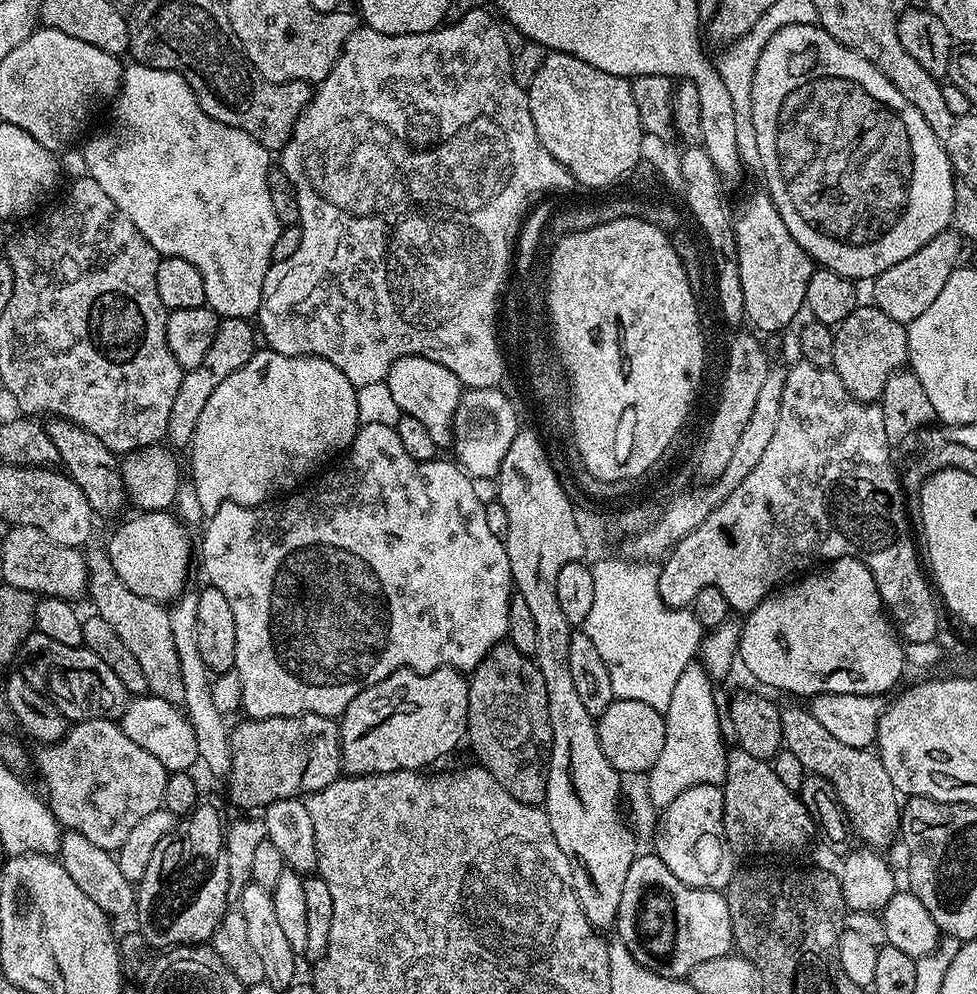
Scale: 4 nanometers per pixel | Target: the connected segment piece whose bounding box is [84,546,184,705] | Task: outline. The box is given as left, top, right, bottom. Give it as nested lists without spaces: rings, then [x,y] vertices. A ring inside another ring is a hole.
[[[89,547],[84,552],[84,561],[88,567],[88,587],[90,597],[92,596],[92,604],[96,607],[93,608],[95,615],[106,618],[106,622],[110,622],[110,627],[116,631],[118,638],[122,638],[123,644],[134,653],[134,659],[139,663],[140,669],[144,671],[148,692],[163,700],[169,700],[172,704],[179,705],[184,698],[182,669],[178,667],[178,650],[174,646],[174,633],[170,630],[168,608],[161,601],[142,598],[142,594],[134,594],[134,590],[130,590],[130,586],[126,586],[126,582],[122,582],[122,578],[118,578],[118,570],[114,570],[114,566],[110,562],[107,547],[91,548]]]

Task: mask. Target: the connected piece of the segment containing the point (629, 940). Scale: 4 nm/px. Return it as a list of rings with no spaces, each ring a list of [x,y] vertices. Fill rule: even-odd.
[[[655,854],[637,855],[630,866],[614,932],[643,968],[673,978],[687,977],[698,962],[729,955],[734,948],[727,895],[720,890],[686,886]]]

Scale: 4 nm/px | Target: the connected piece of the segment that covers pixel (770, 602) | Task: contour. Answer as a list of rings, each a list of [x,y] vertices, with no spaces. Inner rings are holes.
[[[843,556],[821,568],[824,568],[821,572],[809,571],[807,574],[804,574],[809,574],[809,576],[801,575],[799,578],[785,583],[779,590],[773,591],[771,596],[766,597],[754,611],[747,613],[743,617],[744,622],[742,621],[739,639],[739,663],[744,663],[745,670],[758,683],[765,684],[768,688],[777,688],[780,692],[789,692],[792,696],[811,698],[820,696],[824,692],[829,692],[830,694],[862,694],[863,696],[880,696],[885,694],[884,692],[890,691],[899,682],[900,675],[903,674],[904,668],[906,669],[906,648],[883,602],[880,601],[880,591],[870,574],[870,570],[860,560],[854,559],[853,556]]]

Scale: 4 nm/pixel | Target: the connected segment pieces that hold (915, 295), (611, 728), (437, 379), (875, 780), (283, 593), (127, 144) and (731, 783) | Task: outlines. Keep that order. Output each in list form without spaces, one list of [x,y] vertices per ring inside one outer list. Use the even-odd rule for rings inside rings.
[[[955,231],[943,232],[926,242],[922,250],[910,254],[910,258],[890,266],[890,270],[875,277],[871,285],[875,307],[880,308],[882,314],[894,318],[894,322],[905,326],[911,324],[918,314],[922,314],[922,310],[926,310],[926,306],[930,306],[930,302],[934,302],[934,298],[938,298],[942,286],[946,286],[950,274],[958,266],[959,260],[956,259],[960,256],[960,244],[961,237]]]
[[[615,699],[612,704],[606,706],[596,720],[596,729],[598,742],[602,742],[602,754],[606,754],[610,766],[614,766],[621,774],[644,774],[652,769],[658,762],[658,756],[666,742],[664,718],[664,712],[659,712],[645,702]]]
[[[407,356],[398,358],[394,366],[390,366],[386,382],[390,386],[390,395],[394,397],[394,402],[398,402],[403,415],[418,418],[418,422],[422,422],[422,426],[430,430],[430,438],[434,438],[436,445],[453,443],[452,422],[456,418],[462,395],[460,379],[453,372],[446,370],[446,366],[438,362],[430,362],[430,358]]]
[[[785,707],[780,718],[784,748],[797,756],[805,773],[826,778],[826,782],[834,786],[840,805],[844,808],[844,815],[848,817],[851,831],[855,835],[857,832],[864,839],[861,841],[873,850],[884,850],[895,836],[897,839],[902,804],[894,782],[890,782],[890,774],[886,774],[886,766],[882,766],[879,755],[866,748],[846,746],[843,742],[838,742],[838,738],[833,738],[807,707]]]
[[[361,424],[356,430],[356,436],[352,440],[352,445],[343,453],[342,459],[344,461],[337,468],[329,467],[327,469],[329,472],[325,476],[317,475],[315,477],[315,480],[317,479],[316,485],[313,488],[308,488],[309,486],[301,487],[299,490],[285,495],[281,499],[285,499],[281,504],[268,502],[263,506],[254,508],[238,506],[237,504],[223,504],[218,506],[215,514],[207,517],[206,523],[203,525],[204,541],[201,544],[199,541],[198,544],[198,560],[199,563],[200,560],[204,563],[204,572],[208,575],[207,583],[213,588],[222,590],[222,595],[230,602],[230,610],[234,613],[234,634],[236,635],[236,667],[234,670],[242,678],[242,702],[240,703],[240,708],[244,712],[243,715],[249,720],[261,720],[262,718],[274,718],[275,716],[300,716],[304,712],[313,712],[319,716],[336,718],[346,710],[346,706],[350,706],[350,702],[354,698],[358,698],[358,694],[362,694],[362,690],[382,682],[382,678],[399,672],[402,668],[408,668],[412,672],[432,672],[435,668],[457,668],[462,673],[471,673],[472,669],[479,666],[482,662],[482,658],[486,658],[486,654],[491,648],[495,644],[501,643],[508,635],[510,602],[514,595],[512,567],[510,566],[510,558],[508,557],[505,541],[501,537],[495,536],[490,531],[490,525],[486,523],[485,501],[483,499],[480,500],[479,494],[476,493],[475,486],[477,487],[477,485],[474,483],[473,477],[469,476],[460,467],[459,463],[453,462],[451,459],[448,461],[443,460],[443,458],[434,460],[415,460],[410,458],[410,454],[406,454],[406,450],[402,450],[402,442],[399,440],[395,428],[390,426]]]
[[[129,63],[120,79],[115,104],[108,128],[90,137],[84,148],[87,175],[106,190],[114,206],[142,230],[161,257],[186,258],[190,266],[198,266],[198,274],[206,282],[206,305],[217,316],[243,320],[255,317],[260,311],[268,267],[274,263],[274,242],[278,242],[282,227],[270,203],[268,169],[274,164],[273,153],[250,134],[210,118],[180,72]]]
[[[733,747],[728,753],[726,774],[722,783],[724,789],[724,837],[728,839],[728,847],[733,853],[752,858],[768,858],[771,852],[796,852],[811,842],[817,835],[816,823],[801,802],[799,795],[792,792],[774,774],[771,763],[762,758],[754,758],[754,754],[746,754],[746,750]]]

